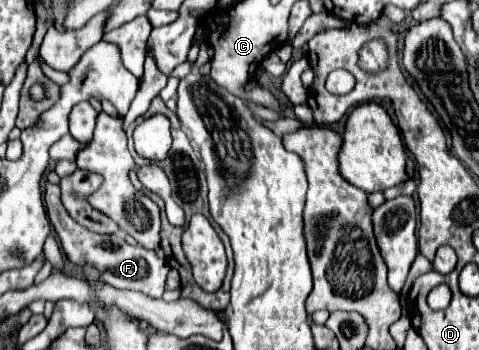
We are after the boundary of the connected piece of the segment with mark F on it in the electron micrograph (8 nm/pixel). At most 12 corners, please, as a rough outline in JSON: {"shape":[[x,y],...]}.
{"shape":[[59,187],[45,207],[69,261],[99,267],[105,283],[163,297],[166,261],[69,217]]}

